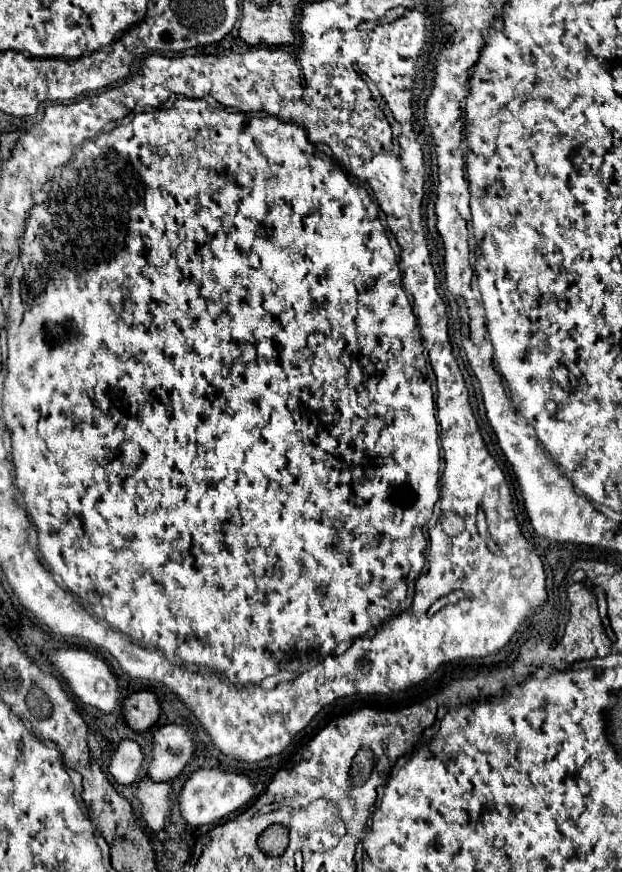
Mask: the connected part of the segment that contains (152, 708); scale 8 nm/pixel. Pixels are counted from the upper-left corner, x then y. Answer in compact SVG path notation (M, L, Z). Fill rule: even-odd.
M137 691L123 701L125 723L137 731L147 731L159 717L159 701L151 691Z

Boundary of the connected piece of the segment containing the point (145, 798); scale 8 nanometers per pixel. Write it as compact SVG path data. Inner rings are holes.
M149 777L137 783L135 797L141 803L141 819L153 831L165 827L165 819L169 815L169 791L171 791L169 783L155 783Z

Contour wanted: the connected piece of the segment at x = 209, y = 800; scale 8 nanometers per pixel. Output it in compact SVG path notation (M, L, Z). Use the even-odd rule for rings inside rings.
M199 769L187 779L177 799L179 799L181 817L189 825L201 827L207 823L215 823L223 819L225 815L247 805L253 799L253 783L249 777L239 775L239 773L229 773L229 771L219 771L219 769Z

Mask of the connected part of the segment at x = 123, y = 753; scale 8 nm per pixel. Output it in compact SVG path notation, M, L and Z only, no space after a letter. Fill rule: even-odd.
M123 739L111 755L109 773L121 785L135 785L139 781L141 763L143 763L141 747L131 739Z

